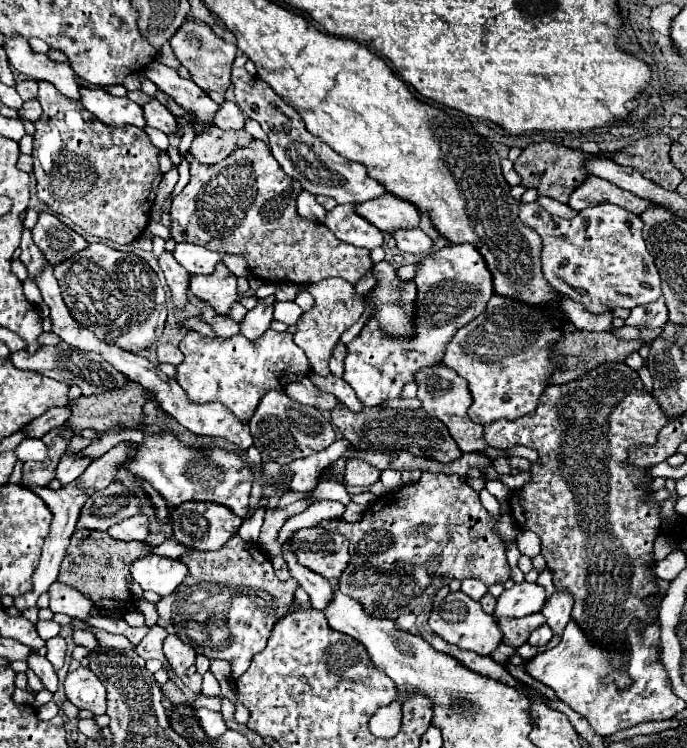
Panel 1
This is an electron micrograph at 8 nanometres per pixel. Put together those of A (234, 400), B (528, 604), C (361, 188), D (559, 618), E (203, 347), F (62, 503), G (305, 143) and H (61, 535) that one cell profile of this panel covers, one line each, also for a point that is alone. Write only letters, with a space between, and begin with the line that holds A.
A E
B
C G
D
F H

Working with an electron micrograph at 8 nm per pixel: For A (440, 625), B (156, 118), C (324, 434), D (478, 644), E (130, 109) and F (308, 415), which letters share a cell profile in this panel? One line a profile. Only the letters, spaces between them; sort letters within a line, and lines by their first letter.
A D
B
C F
E

